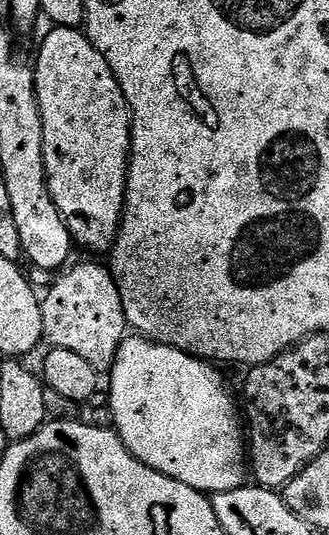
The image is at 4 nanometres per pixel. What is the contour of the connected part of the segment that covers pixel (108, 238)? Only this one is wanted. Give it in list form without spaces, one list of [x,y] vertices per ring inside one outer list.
[[[53,27],[50,33],[41,41],[41,50],[37,53],[35,68],[33,70],[33,82],[37,92],[39,103],[39,115],[43,123],[43,159],[45,160],[45,178],[49,180],[51,199],[59,211],[59,215],[65,221],[74,242],[85,249],[112,250],[113,242],[117,240],[117,233],[121,230],[121,216],[125,213],[125,188],[127,187],[127,175],[129,174],[129,148],[131,147],[131,135],[133,134],[133,117],[129,113],[129,104],[111,71],[107,67],[107,59],[95,51],[95,47],[89,42],[88,36],[81,29],[63,29]]]

